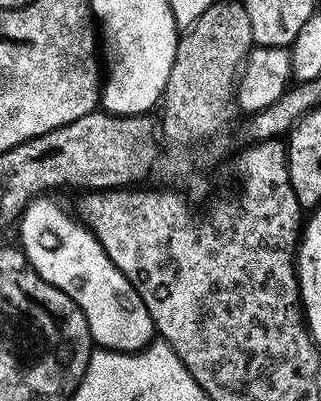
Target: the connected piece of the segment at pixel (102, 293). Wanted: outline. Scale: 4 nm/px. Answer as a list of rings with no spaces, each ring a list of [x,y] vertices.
[[[51,196],[32,198],[23,209],[17,222],[18,226],[20,242],[18,245],[28,262],[31,263],[31,267],[46,282],[61,288],[61,292],[65,292],[65,296],[69,296],[73,300],[73,304],[77,304],[77,308],[81,308],[81,312],[89,324],[92,343],[96,347],[104,350],[134,352],[144,350],[151,345],[157,331],[149,316],[149,308],[145,308],[145,304],[139,293],[133,288],[133,284],[115,267],[113,260],[109,260],[105,248],[101,248],[101,244],[93,236],[93,232],[87,229],[72,211],[70,214],[65,207],[58,206]]]

